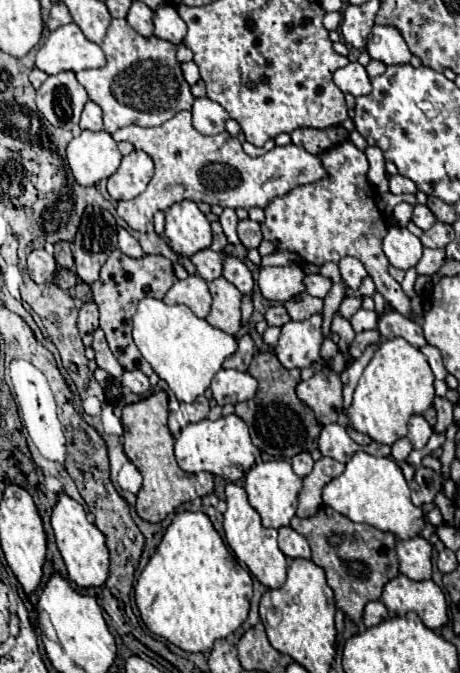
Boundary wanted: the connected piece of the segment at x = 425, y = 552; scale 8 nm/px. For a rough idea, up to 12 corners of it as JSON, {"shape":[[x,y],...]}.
{"shape":[[426,538],[398,540],[404,576],[432,578],[432,546]]}

